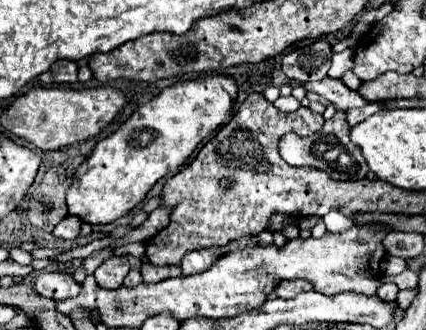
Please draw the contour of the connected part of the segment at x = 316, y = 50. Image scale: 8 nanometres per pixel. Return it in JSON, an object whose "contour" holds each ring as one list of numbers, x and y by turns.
{"contour":[[325,39,315,41,307,47,293,49,283,57,283,73,299,83,321,81,327,77,331,55,331,45]]}

